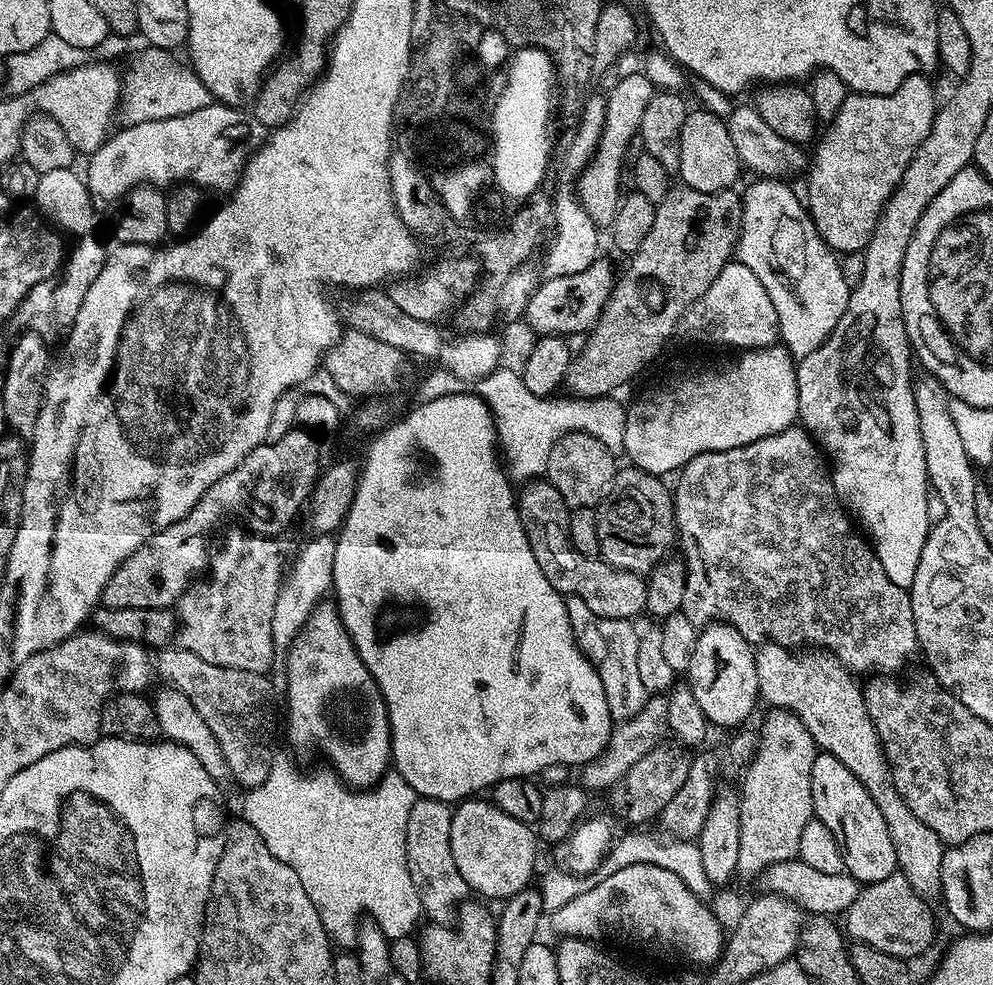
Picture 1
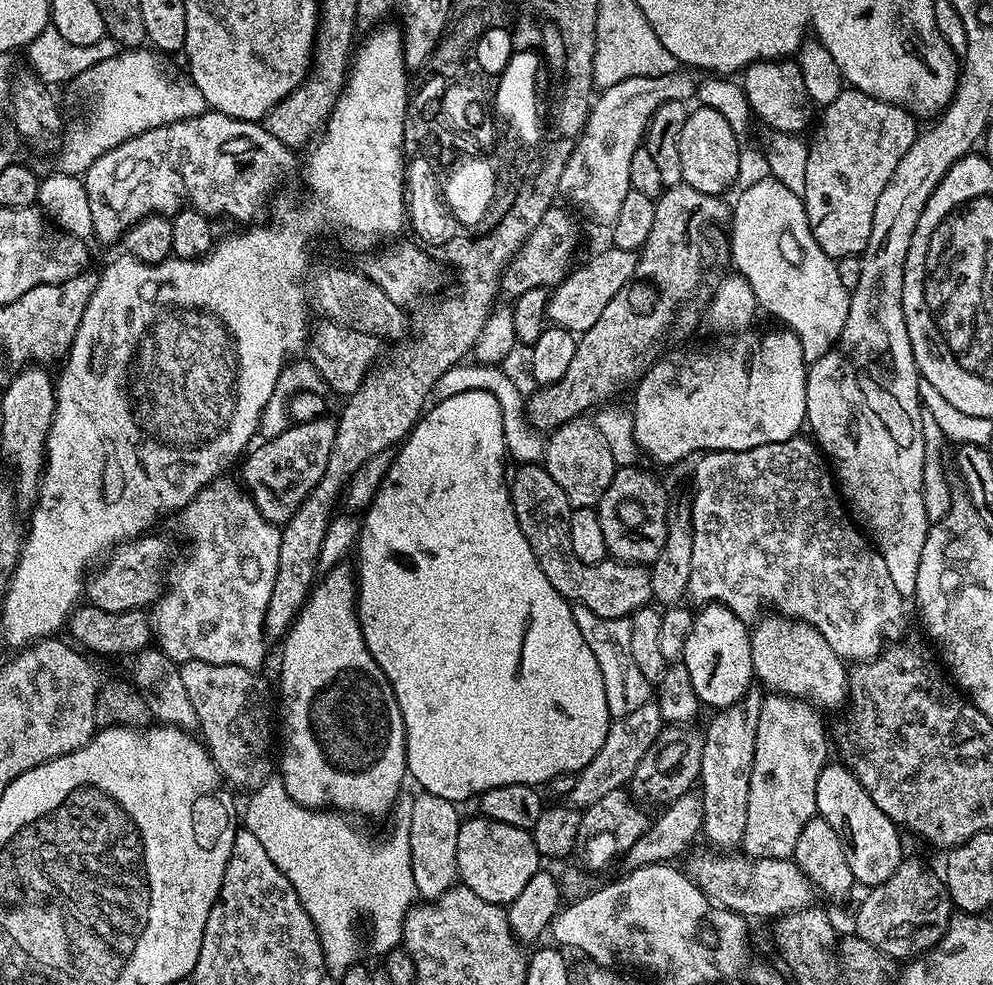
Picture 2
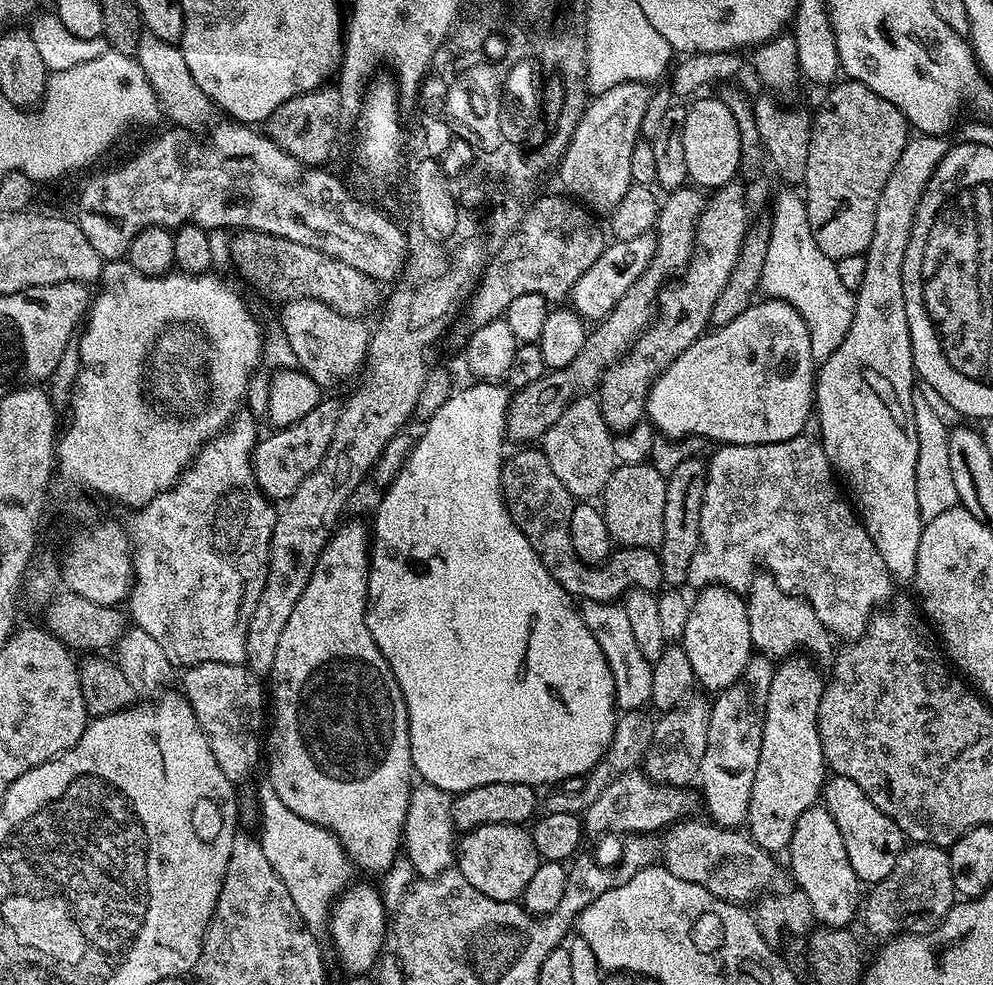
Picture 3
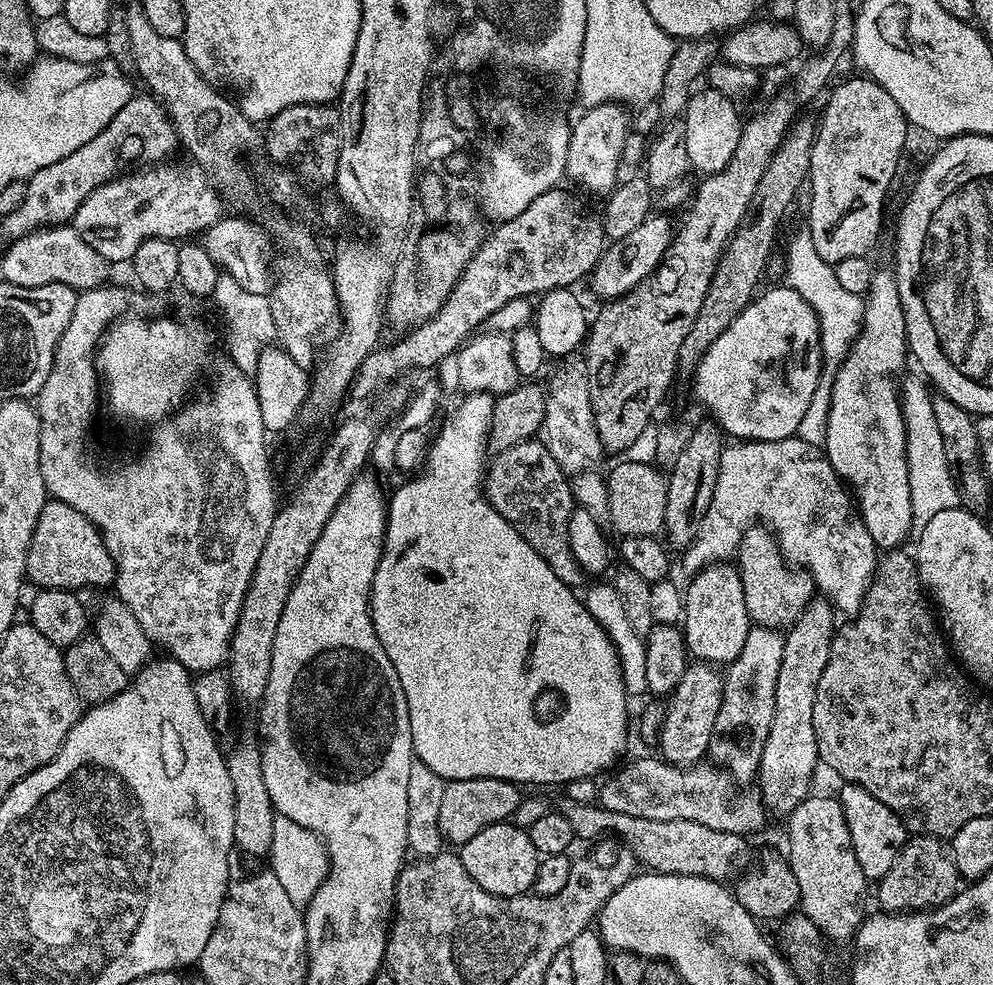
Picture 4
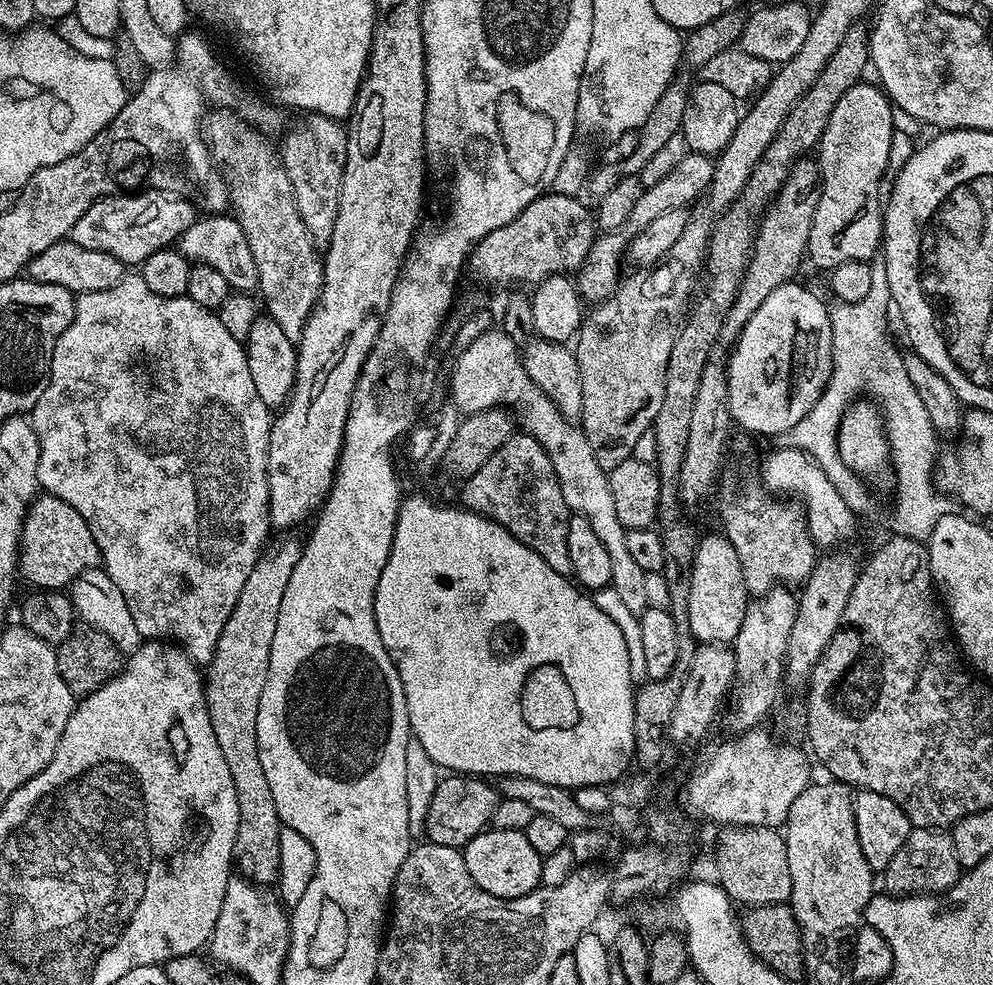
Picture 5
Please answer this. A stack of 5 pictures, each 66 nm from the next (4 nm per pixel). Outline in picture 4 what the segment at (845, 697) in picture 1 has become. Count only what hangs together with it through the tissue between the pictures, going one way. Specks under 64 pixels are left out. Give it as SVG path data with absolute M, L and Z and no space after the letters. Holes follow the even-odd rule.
M753 526L741 535L738 571L742 594L746 594L749 621L762 628L784 630L795 623L802 610L814 598L817 586L812 575L789 565L780 551L776 537L764 526Z

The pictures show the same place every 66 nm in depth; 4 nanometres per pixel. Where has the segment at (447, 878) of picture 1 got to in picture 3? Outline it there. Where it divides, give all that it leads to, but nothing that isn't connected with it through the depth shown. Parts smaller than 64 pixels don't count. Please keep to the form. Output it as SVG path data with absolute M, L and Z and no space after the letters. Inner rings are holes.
M423 782L417 783L408 795L402 852L417 877L437 876L453 867L458 851L458 830L452 821L452 802L449 792Z

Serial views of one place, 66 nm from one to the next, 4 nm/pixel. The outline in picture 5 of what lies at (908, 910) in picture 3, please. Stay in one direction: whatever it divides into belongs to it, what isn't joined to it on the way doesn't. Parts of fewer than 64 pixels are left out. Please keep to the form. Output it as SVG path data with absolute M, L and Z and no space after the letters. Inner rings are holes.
M913 828L906 842L902 842L898 854L890 858L890 866L883 870L883 891L897 898L931 896L948 891L958 883L961 875L958 854L954 854L954 842L947 831L939 828Z

